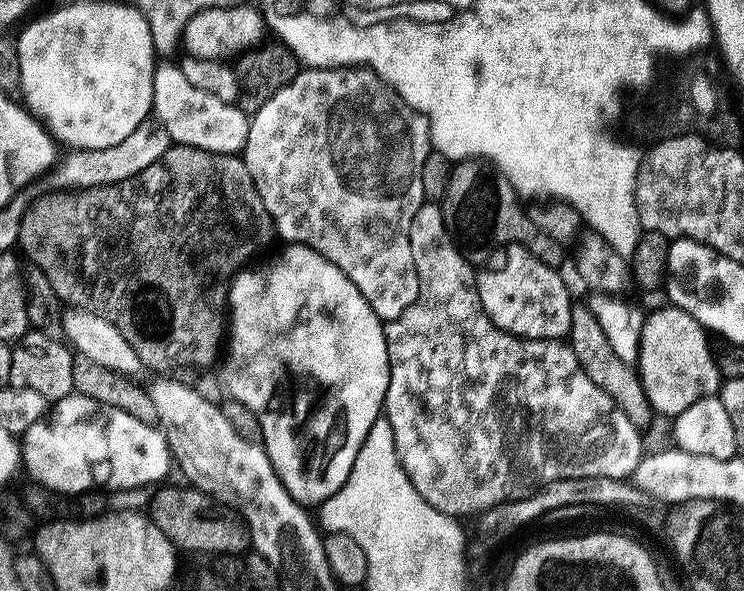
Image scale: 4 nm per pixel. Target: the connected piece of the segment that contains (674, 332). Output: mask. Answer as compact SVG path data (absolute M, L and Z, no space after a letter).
M675 306L648 312L640 331L638 371L653 413L675 418L703 396L714 396L722 387L717 357L708 349L709 333L686 310Z

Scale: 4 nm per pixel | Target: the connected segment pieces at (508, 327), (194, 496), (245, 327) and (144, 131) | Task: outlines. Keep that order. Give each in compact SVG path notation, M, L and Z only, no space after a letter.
M506 244L495 249L488 268L476 272L476 285L482 298L486 314L503 332L513 332L515 336L527 336L530 340L560 340L567 337L570 330L573 301L568 300L568 288L561 273L555 268L538 262L538 258L528 255L521 244Z
M160 486L155 489L157 492L156 497L152 500L150 516L158 526L158 530L162 530L164 537L181 553L240 551L243 553L249 547L248 525L240 513L229 507L227 503L221 502L215 495L191 486L164 487Z
M288 244L276 256L272 269L267 272L264 268L256 268L253 272L241 270L232 277L232 287L228 293L227 307L230 309L230 335L226 340L226 356L228 361L224 364L224 376L222 384L227 395L233 400L242 402L242 406L250 406L262 426L264 439L262 447L268 454L268 460L272 469L276 471L277 478L284 483L284 488L289 495L303 506L319 506L333 496L339 488L348 481L350 470L354 466L354 458L358 458L358 450L376 420L381 419L390 370L388 369L388 351L386 350L386 338L384 337L384 324L376 311L366 302L366 298L322 254L314 249L307 248L304 244Z
M149 118L140 123L138 130L134 130L134 134L130 134L130 138L118 142L118 146L81 148L69 151L67 153L69 156L61 155L55 167L43 177L42 182L45 184L43 187L48 190L66 190L69 188L79 190L122 182L134 174L146 170L146 166L158 162L158 158L167 154L168 149L173 147L173 144L172 135L160 124L160 121Z

